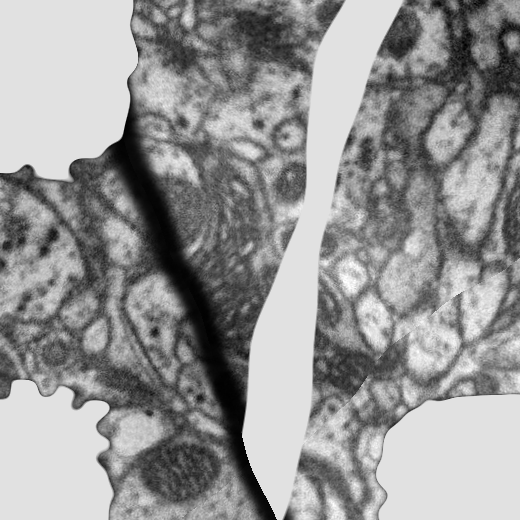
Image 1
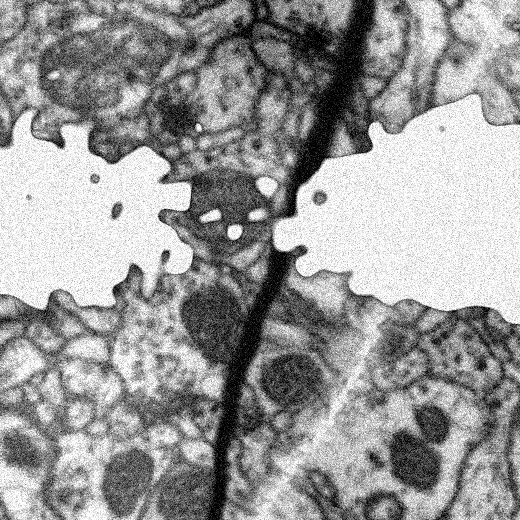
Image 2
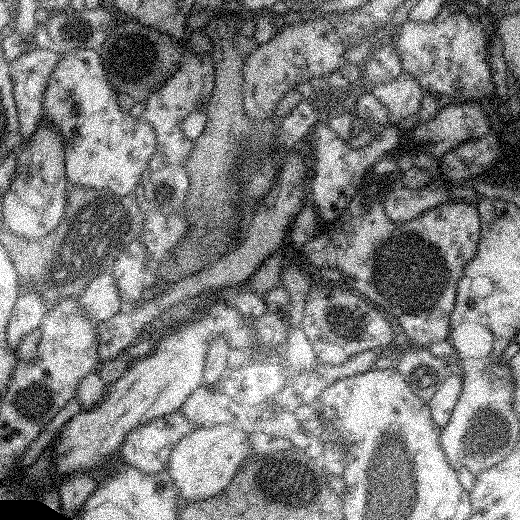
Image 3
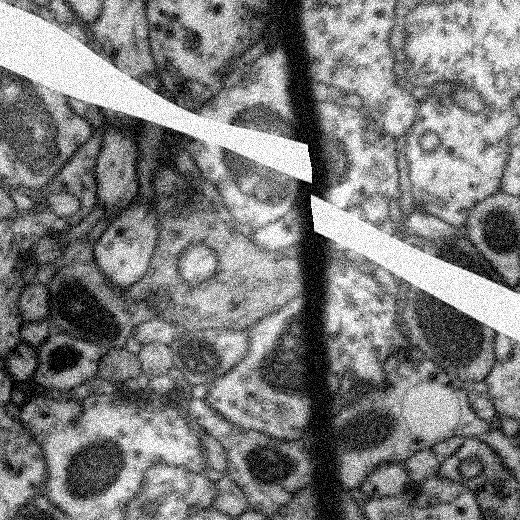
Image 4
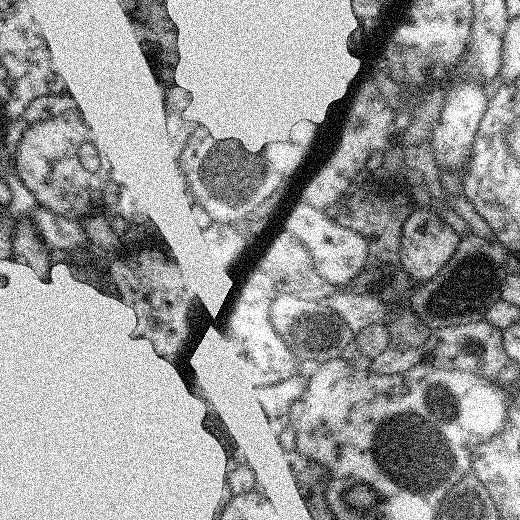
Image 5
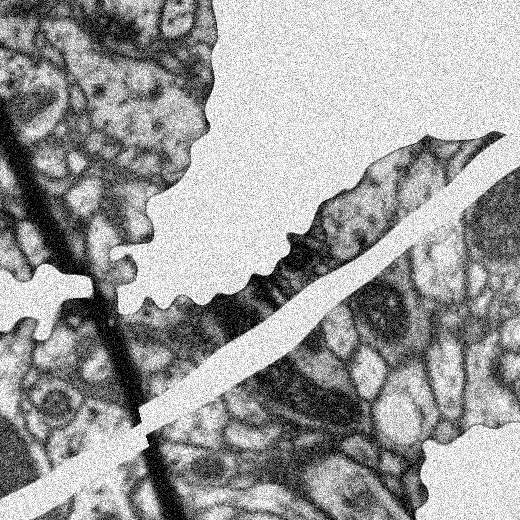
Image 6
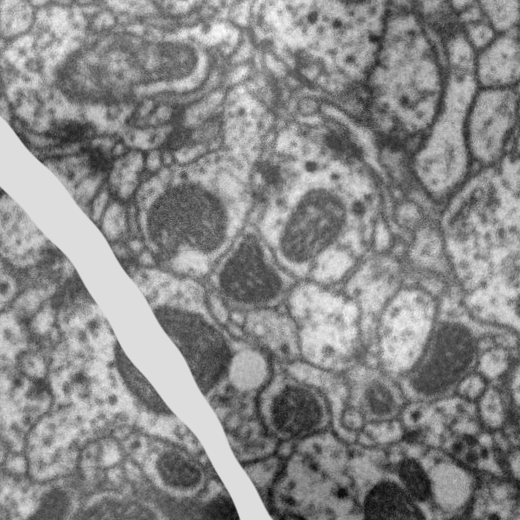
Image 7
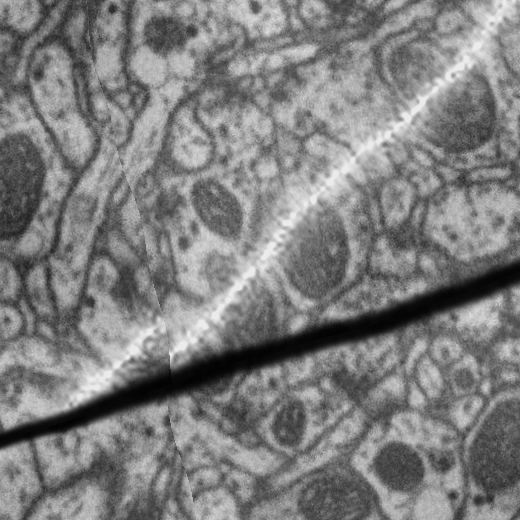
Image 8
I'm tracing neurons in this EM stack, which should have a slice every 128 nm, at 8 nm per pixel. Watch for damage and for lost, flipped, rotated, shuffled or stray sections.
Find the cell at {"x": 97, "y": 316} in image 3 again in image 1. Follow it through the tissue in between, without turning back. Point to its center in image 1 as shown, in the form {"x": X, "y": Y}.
{"x": 375, "y": 321}

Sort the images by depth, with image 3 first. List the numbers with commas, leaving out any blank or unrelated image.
3, 6, 1, 8, 2, 7, 5, 4

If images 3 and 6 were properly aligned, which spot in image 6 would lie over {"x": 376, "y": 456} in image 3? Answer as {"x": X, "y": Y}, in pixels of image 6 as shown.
{"x": 122, "y": 508}

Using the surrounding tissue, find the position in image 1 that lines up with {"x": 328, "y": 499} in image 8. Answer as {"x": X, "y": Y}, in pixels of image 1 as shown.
{"x": 190, "y": 463}

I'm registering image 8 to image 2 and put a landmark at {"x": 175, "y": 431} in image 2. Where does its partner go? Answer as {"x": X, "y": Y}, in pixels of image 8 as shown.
{"x": 352, "y": 424}

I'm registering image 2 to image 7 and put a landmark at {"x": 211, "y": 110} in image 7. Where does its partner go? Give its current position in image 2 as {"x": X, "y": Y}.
{"x": 237, "y": 89}

